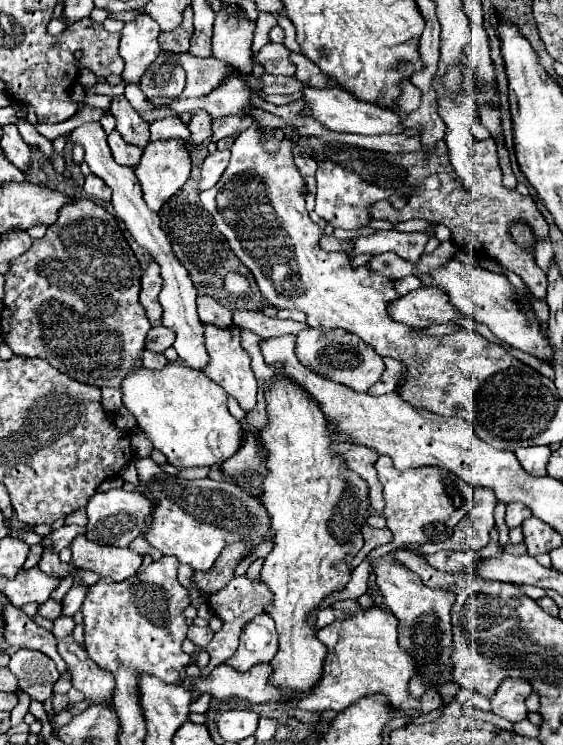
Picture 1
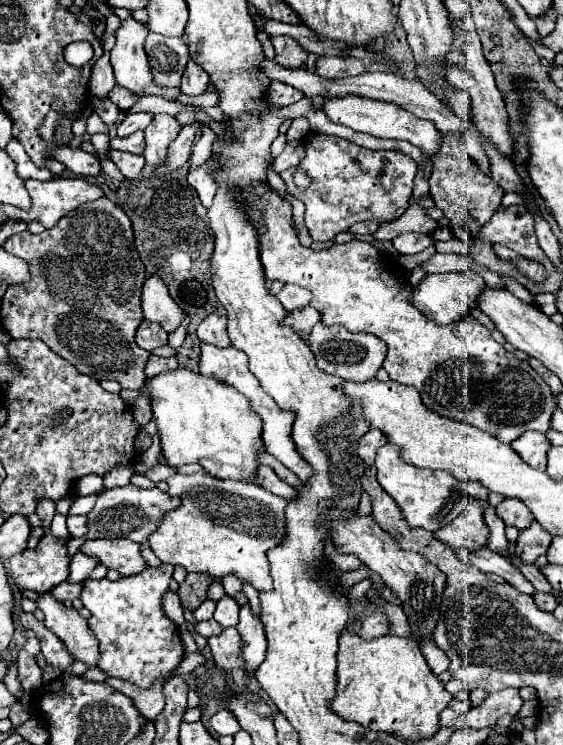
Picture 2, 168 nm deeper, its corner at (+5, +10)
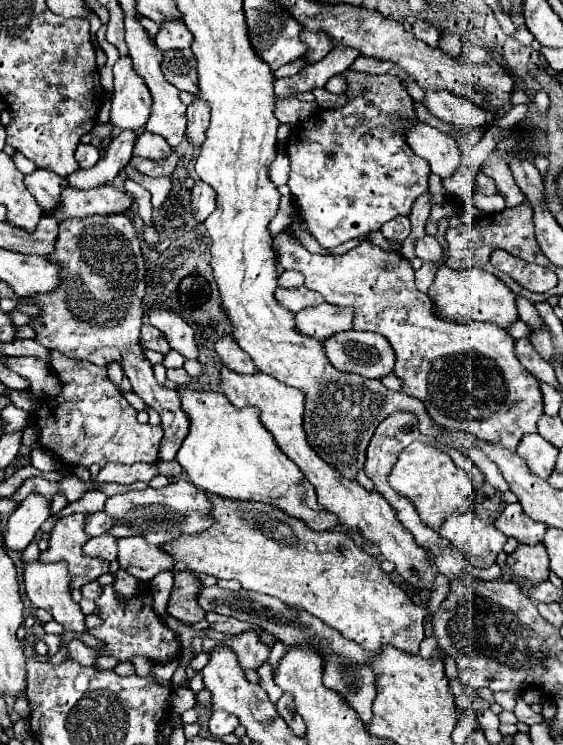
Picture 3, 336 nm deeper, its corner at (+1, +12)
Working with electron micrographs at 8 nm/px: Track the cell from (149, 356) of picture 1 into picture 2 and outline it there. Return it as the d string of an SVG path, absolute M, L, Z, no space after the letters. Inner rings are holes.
M151 356L149 362L147 362L147 368L145 368L145 374L147 378L153 378L161 372L167 372L167 370L175 370L177 368L177 358L171 356L171 358L157 358L157 356Z

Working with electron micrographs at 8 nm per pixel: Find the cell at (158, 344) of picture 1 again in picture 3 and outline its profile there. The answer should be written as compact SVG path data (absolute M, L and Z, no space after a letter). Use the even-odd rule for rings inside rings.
M143 324L141 326L141 336L139 336L139 344L143 348L149 348L149 350L155 350L155 352L161 352L161 354L167 354L171 350L171 346L167 344L165 336L161 330L153 328L151 324Z

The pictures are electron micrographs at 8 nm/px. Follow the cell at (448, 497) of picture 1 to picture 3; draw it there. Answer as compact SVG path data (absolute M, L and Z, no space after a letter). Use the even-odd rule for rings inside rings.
M423 440L411 442L403 452L399 452L395 466L389 472L389 484L411 504L417 508L419 518L431 530L439 530L439 526L457 512L471 510L471 480L465 470L457 468L449 454L425 444Z

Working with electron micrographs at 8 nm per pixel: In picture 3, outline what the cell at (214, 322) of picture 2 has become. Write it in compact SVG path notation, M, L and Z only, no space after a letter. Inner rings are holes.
M223 334L214 345L221 361L231 370L240 374L255 374L257 368L249 354L245 354L229 334Z

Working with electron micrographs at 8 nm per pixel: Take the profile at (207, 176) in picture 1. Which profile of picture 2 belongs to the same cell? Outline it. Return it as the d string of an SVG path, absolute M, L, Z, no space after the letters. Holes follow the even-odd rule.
M199 166L195 172L191 172L187 176L187 182L195 188L195 192L199 194L199 200L205 208L211 206L213 202L213 194L217 192L217 188L213 186L213 178L209 178L209 174L205 174L205 168Z

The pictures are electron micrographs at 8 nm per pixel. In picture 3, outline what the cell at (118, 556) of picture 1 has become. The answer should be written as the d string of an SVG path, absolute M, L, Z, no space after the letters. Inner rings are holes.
M141 536L117 538L117 560L123 570L141 582L149 582L157 572L173 568L173 558L141 540Z

